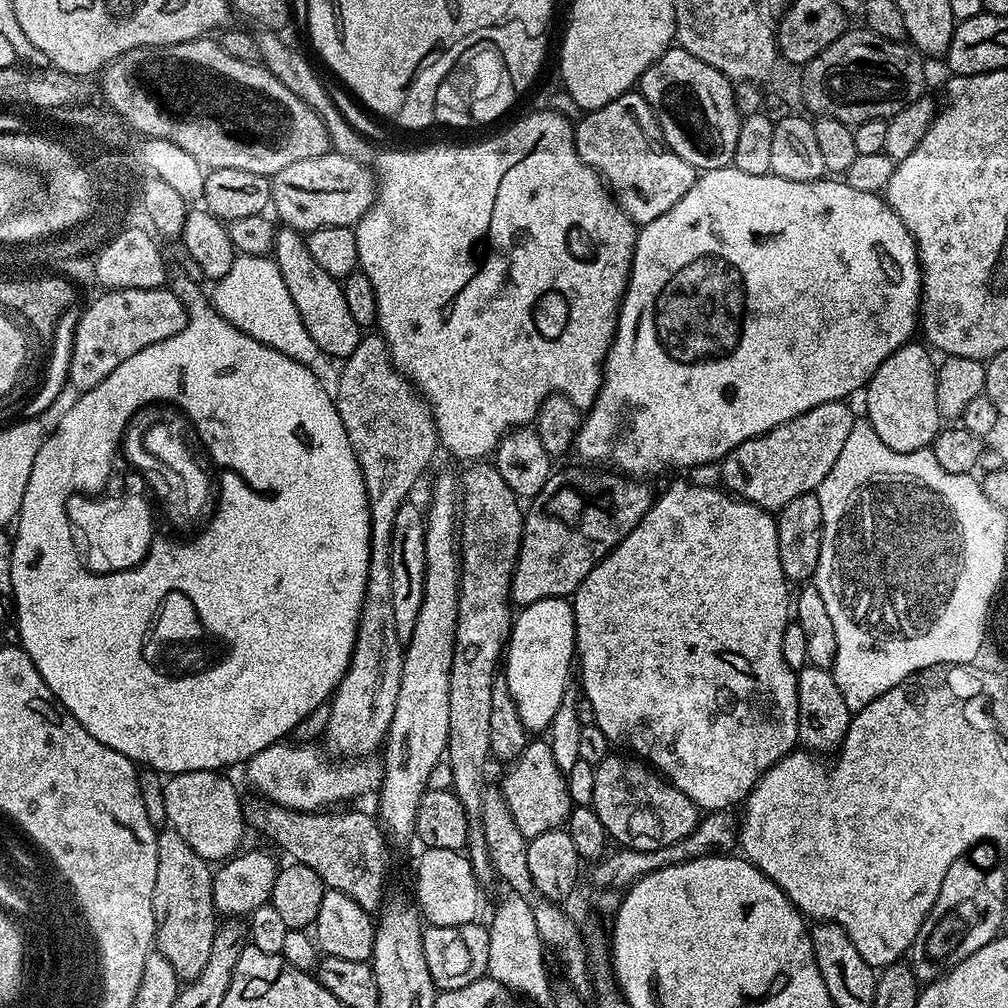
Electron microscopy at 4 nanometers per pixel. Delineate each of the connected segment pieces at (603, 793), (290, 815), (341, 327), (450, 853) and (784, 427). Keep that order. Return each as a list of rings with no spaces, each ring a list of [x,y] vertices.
[[[610,754],[593,771],[590,804],[609,837],[620,840],[616,842],[629,842],[631,847],[640,847],[644,852],[653,852],[688,836],[700,817],[696,804],[649,765],[629,757]]]
[[[263,798],[255,799],[243,801],[244,823],[251,831],[253,828],[269,836],[295,863],[310,866],[322,878],[325,889],[354,898],[362,910],[371,914],[381,907],[385,899],[384,883],[388,880],[390,841],[375,815],[336,812],[340,810],[295,812],[293,808],[282,808]]]
[[[277,227],[272,252],[278,270],[282,270],[282,282],[286,282],[286,290],[290,290],[290,299],[302,318],[302,326],[306,326],[310,338],[314,338],[314,346],[318,346],[325,357],[337,356],[340,362],[347,360],[358,346],[362,329],[346,307],[346,294],[342,294],[340,289],[341,281],[326,274],[326,270],[314,262],[307,239],[292,228]]]
[[[424,848],[416,860],[416,897],[414,903],[431,927],[462,926],[477,919],[482,885],[476,879],[472,864],[460,850]]]
[[[842,400],[826,402],[822,406],[814,406],[806,410],[798,418],[790,422],[780,424],[774,430],[770,430],[764,436],[755,436],[746,442],[742,442],[734,451],[725,456],[719,465],[720,476],[723,487],[731,492],[733,496],[741,500],[749,500],[752,504],[757,504],[759,508],[769,510],[779,510],[786,506],[786,502],[794,502],[807,492],[815,492],[819,488],[822,478],[830,474],[830,469],[834,467],[834,462],[838,462],[838,453],[842,450],[842,445],[846,443],[852,429],[854,413],[848,409],[849,405]]]

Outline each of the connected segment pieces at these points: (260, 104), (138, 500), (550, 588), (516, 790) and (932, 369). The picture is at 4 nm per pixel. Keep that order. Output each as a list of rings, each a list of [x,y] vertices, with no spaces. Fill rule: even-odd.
[[[212,38],[187,40],[186,42],[167,44],[157,48],[135,48],[111,60],[102,70],[102,75],[99,77],[99,79],[101,78],[100,88],[104,91],[105,98],[108,99],[107,107],[129,129],[132,127],[134,131],[140,132],[136,134],[139,134],[141,137],[166,139],[168,142],[176,143],[208,170],[214,168],[221,168],[222,170],[250,170],[250,174],[262,174],[271,178],[278,174],[278,170],[286,170],[286,166],[291,166],[293,162],[302,162],[302,158],[318,158],[322,154],[329,152],[328,135],[330,135],[330,129],[313,108],[306,106],[306,102],[302,102],[302,98],[294,98],[294,94],[290,94],[290,90],[286,90],[286,86],[282,86],[282,82],[278,82],[278,78],[274,78],[274,74],[270,74],[263,63],[251,64],[250,62],[242,62],[238,58],[226,54],[226,50],[222,50],[222,46],[215,39],[208,39]]]
[[[128,488],[125,492],[112,492],[109,496],[105,494],[84,494],[75,501],[71,509],[70,523],[74,529],[74,539],[82,563],[91,572],[125,572],[128,568],[137,568],[148,556],[152,545],[154,529],[152,529],[152,508],[148,500],[140,492]]]
[[[572,468],[569,472],[553,471],[552,477],[542,486],[542,490],[531,497],[524,517],[524,537],[520,543],[520,553],[516,569],[512,575],[512,603],[525,606],[546,598],[571,597],[576,588],[590,574],[599,560],[620,543],[650,510],[654,499],[651,483],[640,478],[629,478],[615,470],[585,470]]]
[[[529,739],[522,754],[511,761],[509,768],[512,769],[504,776],[502,791],[510,806],[510,814],[514,814],[514,822],[518,822],[518,830],[522,830],[524,836],[531,838],[561,827],[567,821],[574,801],[568,793],[568,784],[564,781],[567,780],[565,773],[560,771],[558,762],[554,762],[554,754],[547,739]]]
[[[909,342],[894,350],[894,354],[890,354],[890,358],[886,358],[882,366],[878,366],[878,370],[868,379],[866,385],[866,393],[868,392],[866,419],[874,426],[874,434],[878,434],[878,438],[882,438],[882,442],[886,442],[886,446],[890,446],[890,450],[895,452],[917,452],[920,448],[929,447],[942,427],[936,397],[937,365],[934,360],[932,364],[933,353],[923,343],[920,343],[921,345],[916,343]]]

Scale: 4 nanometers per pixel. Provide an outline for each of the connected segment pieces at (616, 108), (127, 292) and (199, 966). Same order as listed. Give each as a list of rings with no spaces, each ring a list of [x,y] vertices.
[[[639,91],[623,92],[618,98],[606,102],[606,106],[585,111],[582,119],[575,125],[574,131],[576,149],[582,162],[600,173],[608,186],[608,191],[616,197],[620,209],[637,226],[654,222],[654,218],[666,214],[666,210],[670,210],[670,206],[674,206],[674,202],[678,202],[678,198],[682,198],[682,194],[686,194],[686,190],[694,186],[698,175],[697,169],[692,168],[690,162],[682,162],[678,154],[668,149],[668,143],[664,141],[664,131],[660,129],[658,118],[654,110],[650,110],[646,98],[640,95]]]
[[[171,287],[163,288],[113,288],[99,293],[101,296],[89,308],[85,307],[78,322],[68,358],[68,380],[76,387],[77,393],[89,392],[106,374],[118,370],[126,358],[138,354],[138,350],[146,350],[146,346],[154,346],[154,342],[162,342],[166,338],[174,338],[188,322],[188,308],[172,292]]]
[[[171,826],[157,831],[158,846],[158,878],[154,878],[154,922],[156,935],[154,948],[164,955],[166,962],[176,971],[181,981],[190,982],[202,974],[206,962],[210,958],[210,946],[214,946],[214,934],[218,927],[218,913],[214,906],[214,890],[212,889],[212,873],[209,861],[204,860],[190,848],[189,843]]]

